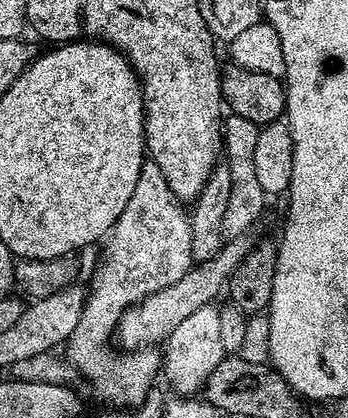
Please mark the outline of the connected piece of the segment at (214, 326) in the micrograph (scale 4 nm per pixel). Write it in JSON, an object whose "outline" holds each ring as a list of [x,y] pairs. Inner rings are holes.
{"outline":[[[207,304],[202,310],[194,310],[190,318],[185,318],[162,345],[162,376],[168,379],[173,393],[184,398],[192,398],[203,389],[206,378],[214,374],[214,366],[222,362],[226,355],[222,346],[219,307]]]}

